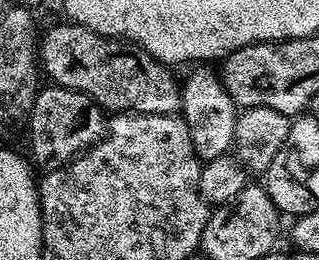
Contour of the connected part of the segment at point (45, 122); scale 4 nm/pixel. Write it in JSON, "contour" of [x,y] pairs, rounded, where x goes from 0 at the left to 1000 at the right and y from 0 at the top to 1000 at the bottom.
{"contour":[[[163,323],[125,335],[85,488],[107,642],[150,662],[216,631],[235,600],[313,542],[332,504],[332,473],[320,412],[270,354]]]}

